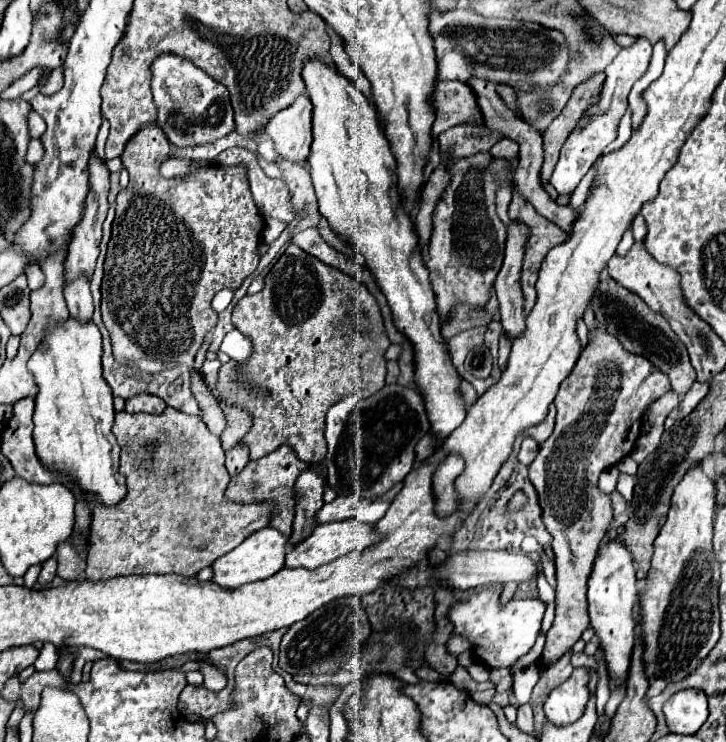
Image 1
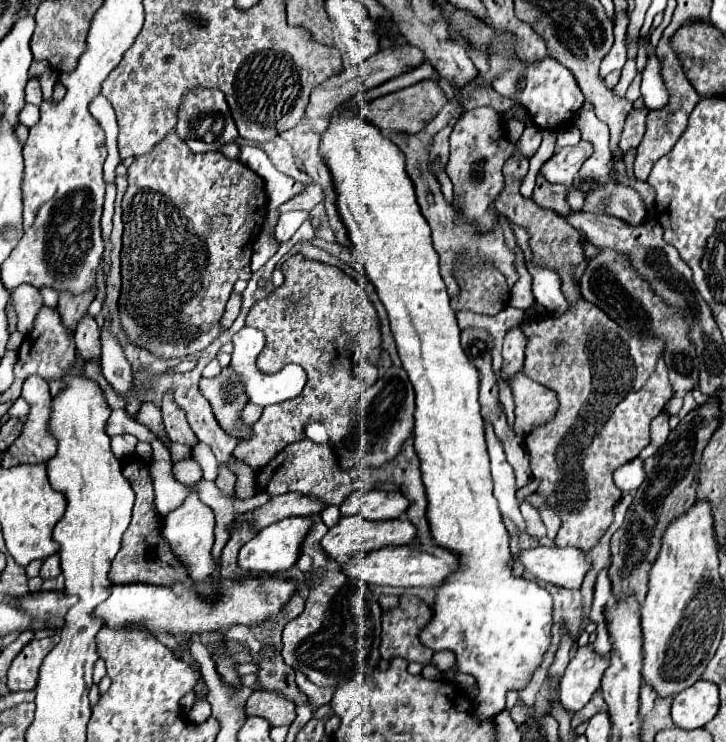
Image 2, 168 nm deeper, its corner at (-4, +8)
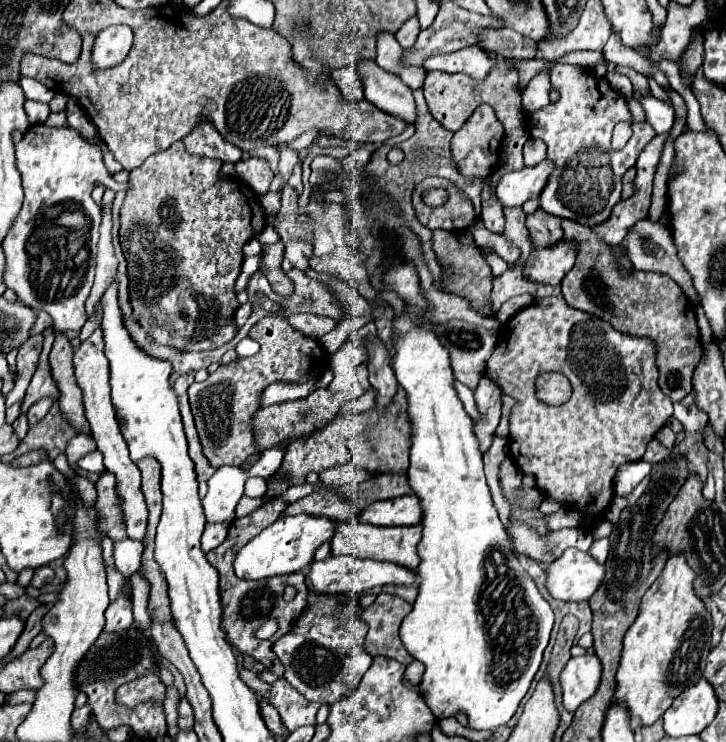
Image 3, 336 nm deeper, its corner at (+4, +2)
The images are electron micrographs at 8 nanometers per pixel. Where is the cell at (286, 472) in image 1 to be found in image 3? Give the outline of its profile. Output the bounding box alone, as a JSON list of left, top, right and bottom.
[281,386,411,484]

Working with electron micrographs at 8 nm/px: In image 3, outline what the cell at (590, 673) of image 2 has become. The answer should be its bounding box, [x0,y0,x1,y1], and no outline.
[561,652,601,712]

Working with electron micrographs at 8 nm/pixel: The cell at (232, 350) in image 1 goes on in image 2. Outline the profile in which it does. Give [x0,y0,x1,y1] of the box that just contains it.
[231,326,305,406]

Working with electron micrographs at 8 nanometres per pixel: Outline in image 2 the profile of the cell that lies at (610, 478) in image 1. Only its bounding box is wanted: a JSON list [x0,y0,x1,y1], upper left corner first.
[613,458,645,492]

